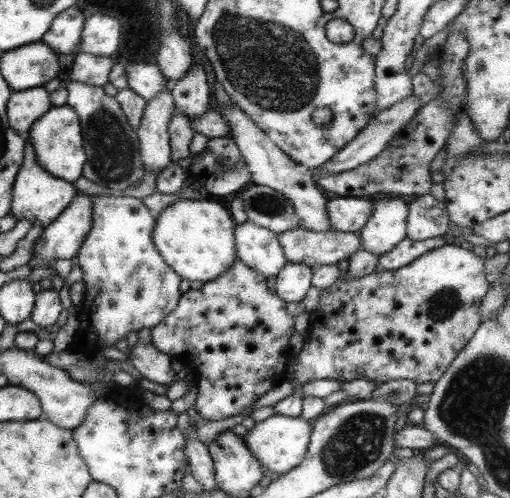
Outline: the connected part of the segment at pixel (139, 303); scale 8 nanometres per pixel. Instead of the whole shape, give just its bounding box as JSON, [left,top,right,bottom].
[69,194,181,360]

